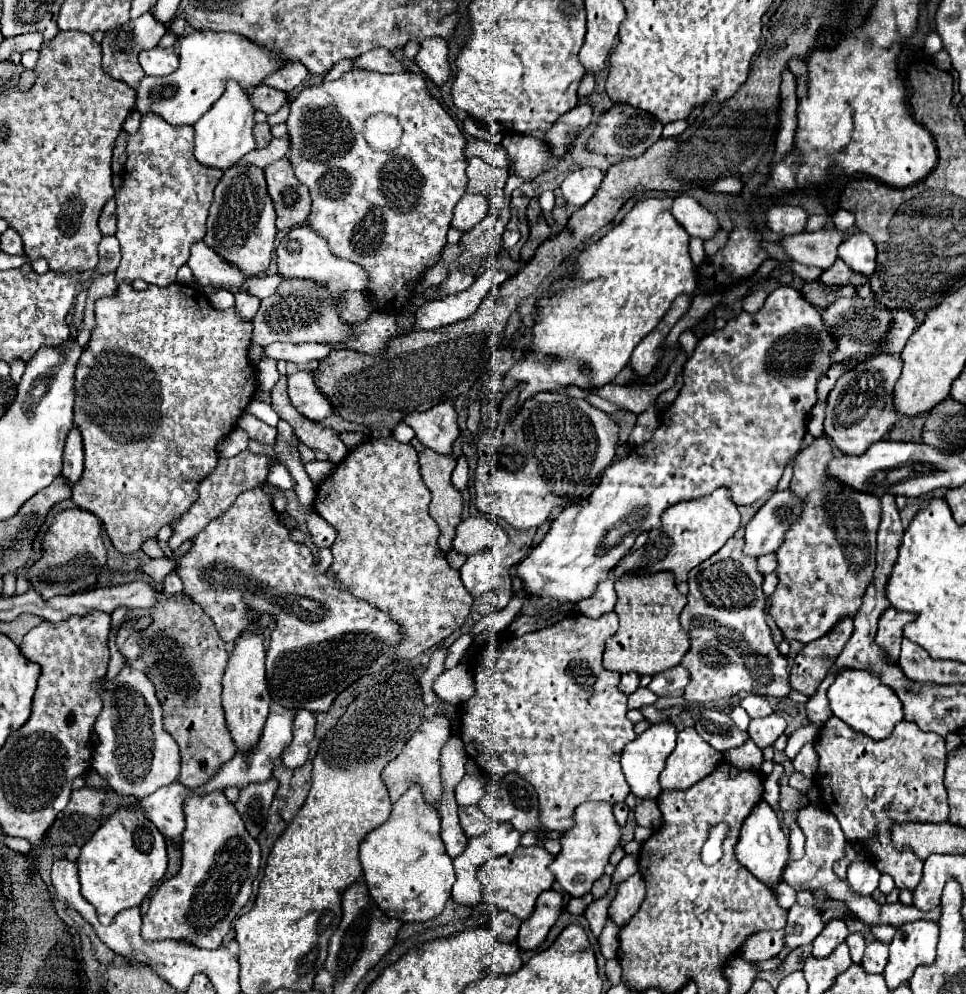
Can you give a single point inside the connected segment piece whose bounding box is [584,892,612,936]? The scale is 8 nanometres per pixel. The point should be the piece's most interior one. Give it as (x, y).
(596, 913)

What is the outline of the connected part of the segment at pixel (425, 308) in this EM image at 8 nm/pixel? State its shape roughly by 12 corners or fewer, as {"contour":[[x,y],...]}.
{"contour":[[496,266],[468,290],[422,304],[416,330],[436,330],[472,316],[486,292],[508,278]]}

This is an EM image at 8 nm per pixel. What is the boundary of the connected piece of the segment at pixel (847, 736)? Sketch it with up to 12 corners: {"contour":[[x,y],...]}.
{"contour":[[830,718],[820,800],[844,836],[874,830],[880,872],[912,890],[922,860],[890,822],[944,822],[946,744],[916,722],[876,742]]}

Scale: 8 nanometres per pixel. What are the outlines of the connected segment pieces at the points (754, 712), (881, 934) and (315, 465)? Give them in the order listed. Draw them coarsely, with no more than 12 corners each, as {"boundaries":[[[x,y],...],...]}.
{"boundaries":[[[748,694],[740,706],[750,718],[774,712],[766,698]],[[872,926],[874,938],[888,942],[894,936],[896,928]],[[324,460],[306,462],[308,476],[318,484],[322,474],[330,474],[334,464]]]}

